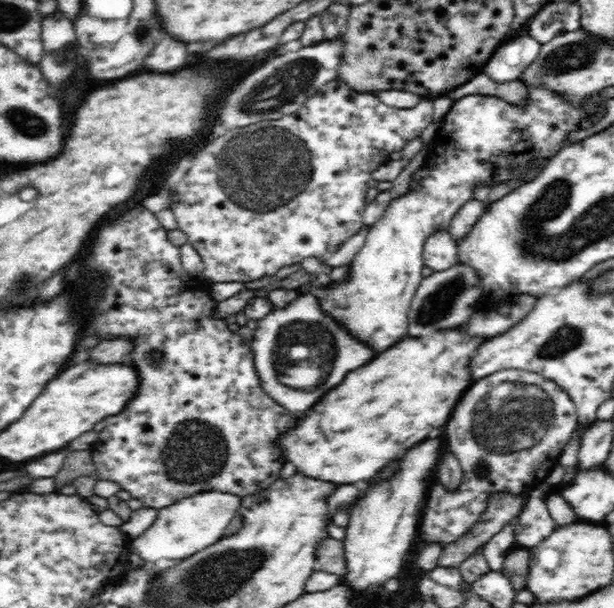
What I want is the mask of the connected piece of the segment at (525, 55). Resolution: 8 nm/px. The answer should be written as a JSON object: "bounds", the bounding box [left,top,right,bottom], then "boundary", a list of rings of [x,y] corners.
{"bounds":[483,28,541,84],"boundary":[[[516,28],[494,51],[483,73],[497,84],[518,81],[524,69],[535,61],[541,47],[524,28]]]}

